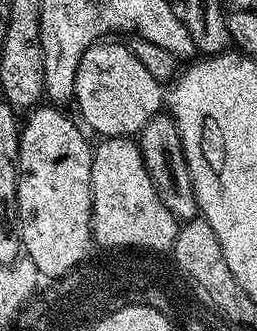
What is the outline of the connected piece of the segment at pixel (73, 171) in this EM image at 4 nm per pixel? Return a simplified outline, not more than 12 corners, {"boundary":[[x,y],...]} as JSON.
{"boundary":[[58,105],[18,136],[18,224],[36,269],[92,248],[92,143]]}

